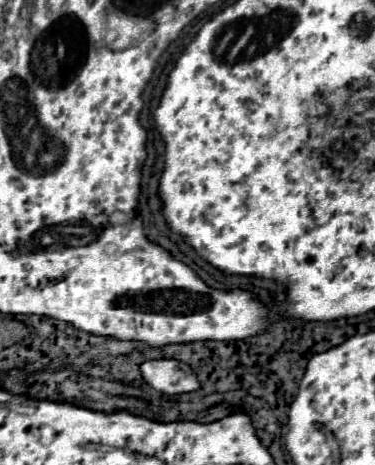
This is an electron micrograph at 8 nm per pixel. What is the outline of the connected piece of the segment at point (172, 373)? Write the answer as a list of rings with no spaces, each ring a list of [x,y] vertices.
[[[157,359],[141,363],[143,379],[157,391],[167,395],[195,391],[199,381],[187,363],[177,359]]]

